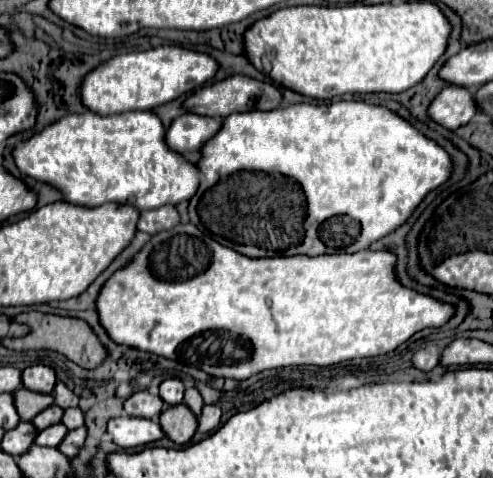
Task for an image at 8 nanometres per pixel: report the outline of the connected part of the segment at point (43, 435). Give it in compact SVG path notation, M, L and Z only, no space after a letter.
M55 423L53 427L47 427L47 429L39 431L35 435L33 443L41 445L41 447L57 447L57 443L61 443L65 433L67 433L67 427L61 427L61 423Z

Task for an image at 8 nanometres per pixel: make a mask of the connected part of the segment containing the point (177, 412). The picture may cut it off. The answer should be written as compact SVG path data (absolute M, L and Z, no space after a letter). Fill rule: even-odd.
M173 405L173 407L165 407L161 411L159 417L159 425L165 431L165 435L177 443L177 445L185 445L193 433L197 431L197 417L189 411L189 407L181 405Z

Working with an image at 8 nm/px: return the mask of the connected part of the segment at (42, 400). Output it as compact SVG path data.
M19 387L13 393L13 403L17 413L21 415L21 421L31 421L39 411L43 411L45 407L49 407L53 403L51 395L37 395L31 391L25 391L23 387Z

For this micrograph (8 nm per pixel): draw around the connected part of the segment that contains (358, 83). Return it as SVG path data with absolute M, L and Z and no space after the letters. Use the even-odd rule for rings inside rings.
M431 1L339 5L339 7L283 7L255 21L243 35L243 51L249 63L261 71L263 61L271 63L269 77L295 93L311 99L333 99L343 93L399 93L417 85L437 63L447 47L451 25Z

